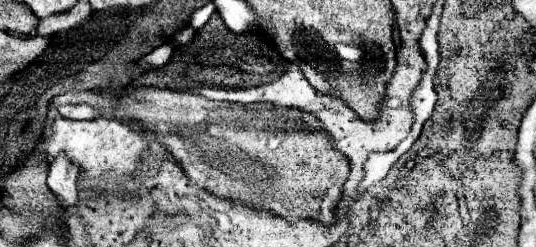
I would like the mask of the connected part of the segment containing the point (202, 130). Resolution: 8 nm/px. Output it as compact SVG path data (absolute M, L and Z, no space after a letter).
M140 88L124 96L124 102L120 102L116 110L116 118L132 120L144 130L154 130L156 140L170 148L186 176L202 190L218 198L228 198L248 208L266 210L284 218L288 224L296 224L304 218L324 226L336 222L334 210L342 198L342 186L350 174L350 160L334 146L334 140L324 132L320 120L308 112L268 102L244 106L232 102L214 102L190 92Z

